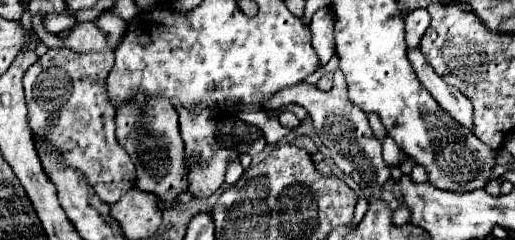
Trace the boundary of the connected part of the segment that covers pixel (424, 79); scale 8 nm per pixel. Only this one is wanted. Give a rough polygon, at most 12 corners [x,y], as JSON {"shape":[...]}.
{"shape":[[420,49],[408,59],[438,105],[464,129],[474,129],[472,101],[426,65]]}

